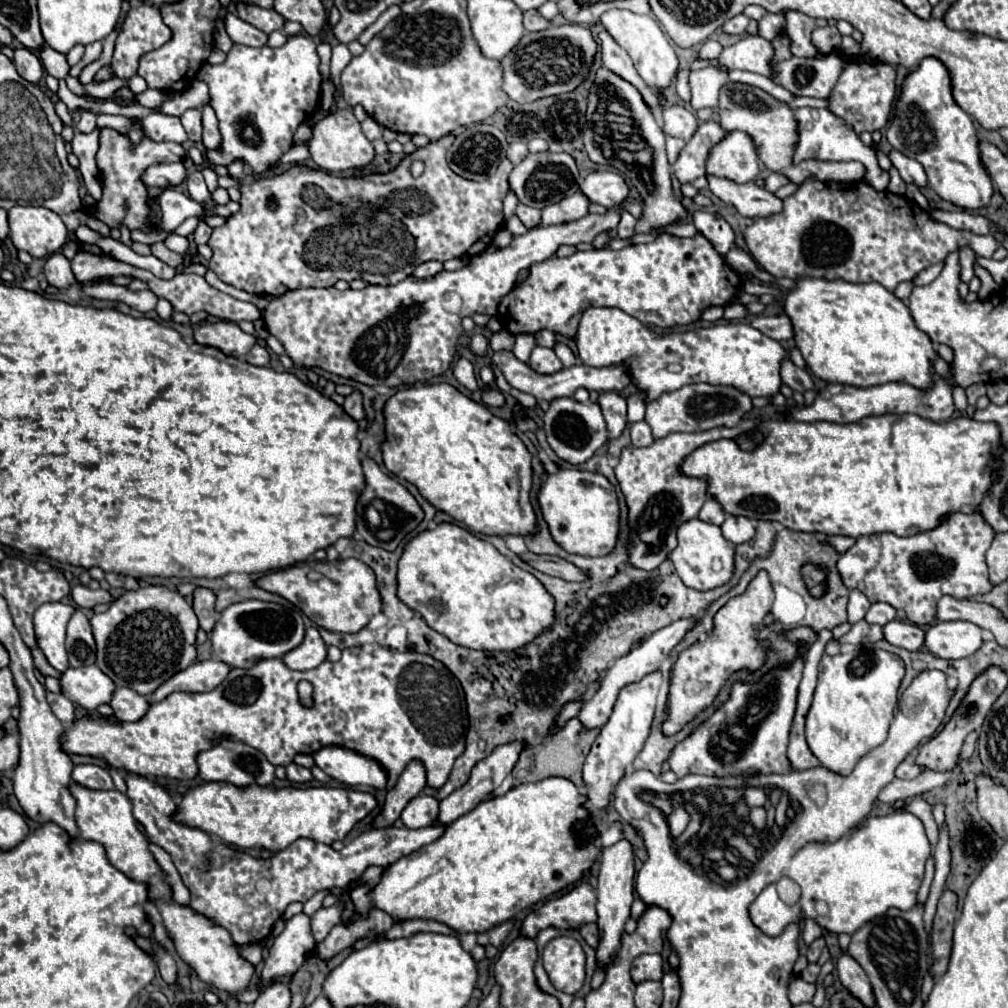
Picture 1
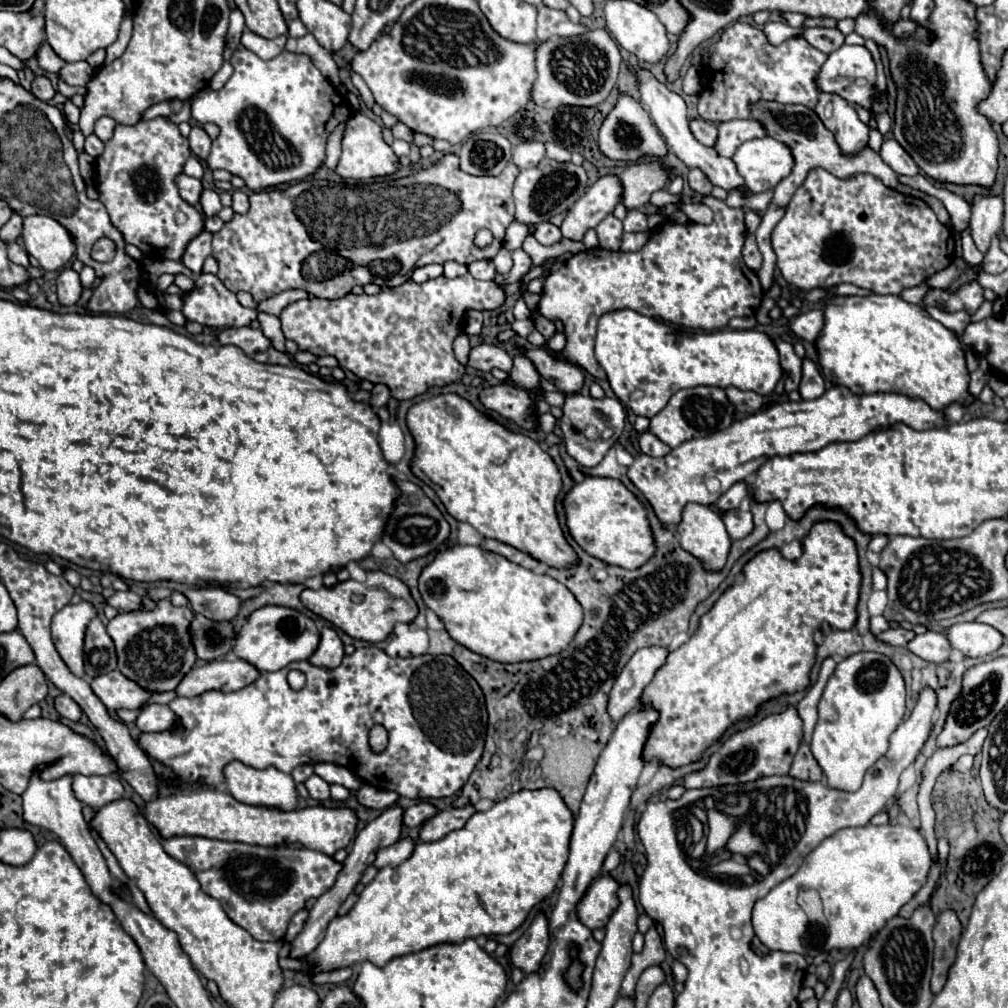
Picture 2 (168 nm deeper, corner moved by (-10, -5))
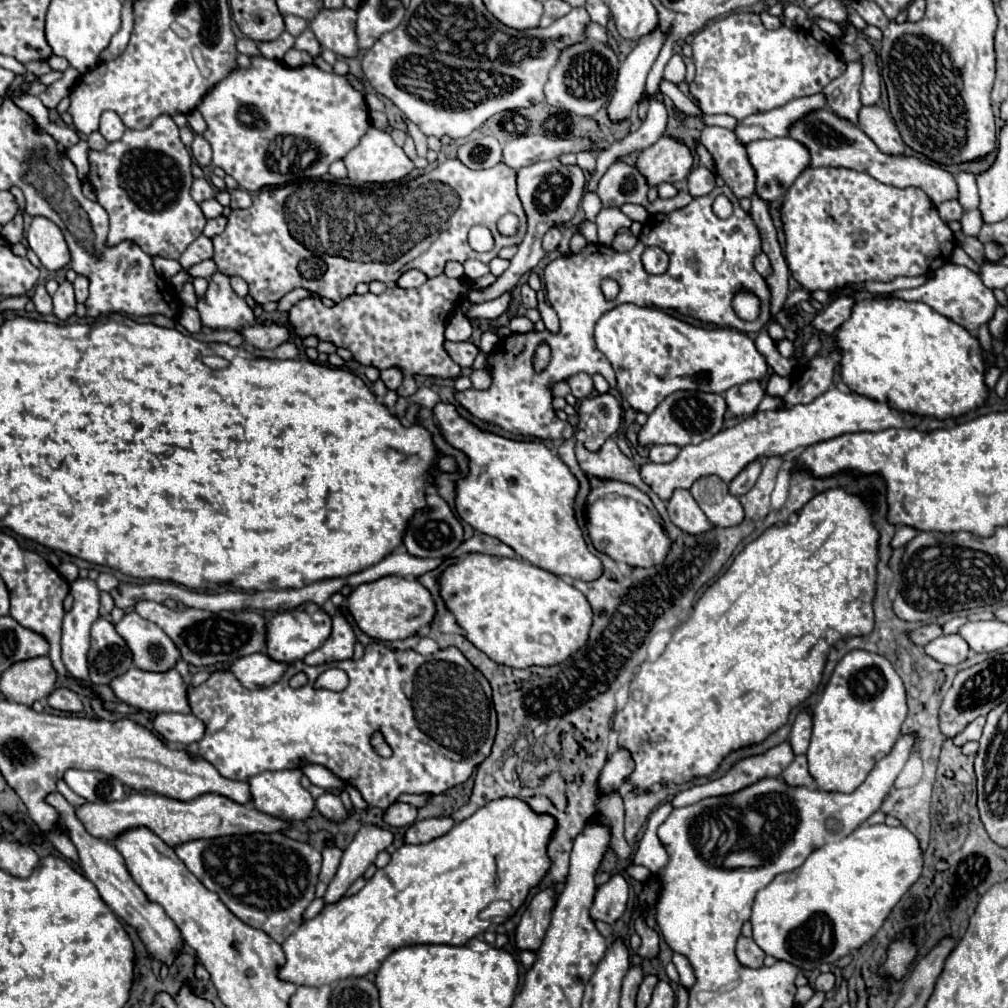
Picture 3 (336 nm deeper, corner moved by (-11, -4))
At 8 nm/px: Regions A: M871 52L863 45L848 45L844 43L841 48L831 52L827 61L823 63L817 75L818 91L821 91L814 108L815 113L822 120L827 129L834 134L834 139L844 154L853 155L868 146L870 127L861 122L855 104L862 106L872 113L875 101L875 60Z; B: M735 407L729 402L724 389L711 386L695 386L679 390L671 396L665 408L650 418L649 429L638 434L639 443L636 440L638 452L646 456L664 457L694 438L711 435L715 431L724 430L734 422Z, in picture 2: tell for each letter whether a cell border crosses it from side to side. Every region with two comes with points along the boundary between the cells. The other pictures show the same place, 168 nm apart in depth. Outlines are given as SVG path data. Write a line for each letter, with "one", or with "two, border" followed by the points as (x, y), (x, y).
A: two, border (821, 91), (834, 92), (841, 95), (853, 105)
B: two, border (648, 431), (654, 433), (672, 448)

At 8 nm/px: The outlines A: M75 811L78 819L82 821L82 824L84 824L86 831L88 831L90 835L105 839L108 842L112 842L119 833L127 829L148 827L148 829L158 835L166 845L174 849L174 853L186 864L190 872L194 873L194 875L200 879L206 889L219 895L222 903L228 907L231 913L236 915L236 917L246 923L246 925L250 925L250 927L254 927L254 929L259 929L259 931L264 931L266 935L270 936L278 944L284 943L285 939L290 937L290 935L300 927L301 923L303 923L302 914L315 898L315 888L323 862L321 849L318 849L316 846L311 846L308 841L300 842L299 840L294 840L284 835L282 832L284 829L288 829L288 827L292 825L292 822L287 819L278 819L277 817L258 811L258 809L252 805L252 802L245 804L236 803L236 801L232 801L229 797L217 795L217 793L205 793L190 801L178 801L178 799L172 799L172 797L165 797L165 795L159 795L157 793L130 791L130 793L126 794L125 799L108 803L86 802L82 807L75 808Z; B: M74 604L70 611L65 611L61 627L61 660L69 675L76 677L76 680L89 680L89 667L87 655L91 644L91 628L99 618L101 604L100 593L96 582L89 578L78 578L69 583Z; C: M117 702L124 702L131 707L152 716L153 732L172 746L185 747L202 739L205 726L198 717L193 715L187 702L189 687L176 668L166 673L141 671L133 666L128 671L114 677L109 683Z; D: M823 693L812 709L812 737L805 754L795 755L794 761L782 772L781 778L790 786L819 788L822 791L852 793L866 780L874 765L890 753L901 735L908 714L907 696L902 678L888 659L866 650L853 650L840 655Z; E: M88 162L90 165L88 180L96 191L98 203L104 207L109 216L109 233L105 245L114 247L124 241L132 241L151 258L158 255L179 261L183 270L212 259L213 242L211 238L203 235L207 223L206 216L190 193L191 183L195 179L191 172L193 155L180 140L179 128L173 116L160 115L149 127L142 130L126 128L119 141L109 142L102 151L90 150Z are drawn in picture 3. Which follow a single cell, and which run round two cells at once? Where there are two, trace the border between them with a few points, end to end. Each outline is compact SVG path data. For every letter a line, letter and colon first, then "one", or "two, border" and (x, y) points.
A: two, border (281, 832), (250, 832), (195, 838), (181, 842), (173, 848)
B: one
C: two, border (190, 712), (164, 711), (155, 712), (151, 715)
D: two, border (805, 753), (807, 769), (817, 787)
E: two, border (202, 235), (200, 234), (177, 259)

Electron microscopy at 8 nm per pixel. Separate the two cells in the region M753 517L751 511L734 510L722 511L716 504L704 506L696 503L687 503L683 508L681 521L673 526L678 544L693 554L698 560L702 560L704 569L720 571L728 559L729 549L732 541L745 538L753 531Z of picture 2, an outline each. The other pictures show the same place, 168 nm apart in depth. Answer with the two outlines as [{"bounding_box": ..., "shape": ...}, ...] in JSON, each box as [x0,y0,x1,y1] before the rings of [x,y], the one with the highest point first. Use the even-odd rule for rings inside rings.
[{"bounding_box":[673,503,732,571],"shape":[[[687,503],[683,508],[681,521],[673,526],[678,544],[693,554],[698,560],[702,560],[704,569],[720,571],[728,559],[732,538],[727,534],[726,526],[719,514],[711,510],[709,506],[696,503]]]},{"bounding_box":[709,504,754,541],"shape":[[[716,504],[709,505],[709,508],[719,514],[719,517],[723,519],[727,534],[732,538],[732,541],[745,538],[745,536],[748,536],[748,534],[753,531],[754,520],[751,511],[741,510],[741,508],[722,511]]]}]

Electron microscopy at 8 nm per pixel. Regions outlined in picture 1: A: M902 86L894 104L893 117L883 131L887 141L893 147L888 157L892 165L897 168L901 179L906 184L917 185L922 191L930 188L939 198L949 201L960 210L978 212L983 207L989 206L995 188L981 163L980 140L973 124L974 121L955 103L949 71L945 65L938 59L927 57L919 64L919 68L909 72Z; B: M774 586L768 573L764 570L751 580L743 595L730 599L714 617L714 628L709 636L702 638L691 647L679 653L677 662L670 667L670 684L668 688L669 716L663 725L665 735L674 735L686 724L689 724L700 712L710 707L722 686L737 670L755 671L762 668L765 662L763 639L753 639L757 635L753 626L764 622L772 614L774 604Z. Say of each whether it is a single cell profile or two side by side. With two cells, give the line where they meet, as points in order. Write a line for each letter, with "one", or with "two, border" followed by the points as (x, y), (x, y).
A: two, border (892, 150), (896, 149), (914, 158), (922, 166), (928, 187)
B: one

